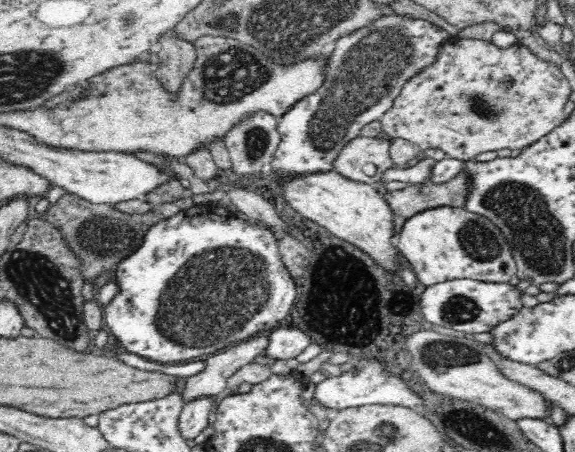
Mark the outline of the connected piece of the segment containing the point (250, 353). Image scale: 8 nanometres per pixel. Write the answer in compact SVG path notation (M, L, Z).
M268 336L249 339L249 341L242 340L231 349L208 356L203 370L185 379L186 386L182 393L184 401L221 393L227 388L229 377L244 365L255 361L255 357L263 355L269 345L268 341Z

